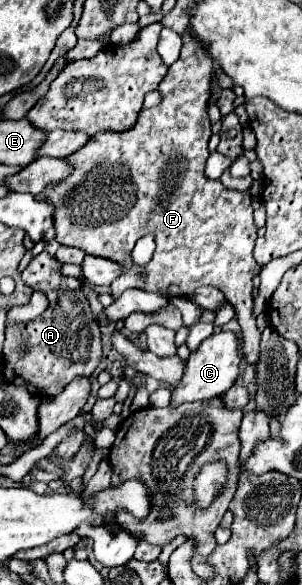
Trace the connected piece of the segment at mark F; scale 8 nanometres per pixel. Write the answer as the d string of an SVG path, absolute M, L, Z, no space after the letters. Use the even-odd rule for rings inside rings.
M187 29L185 35L183 35L183 49L181 49L179 59L169 67L165 79L159 85L159 93L163 97L161 103L157 107L153 107L153 109L143 109L141 115L139 115L137 125L131 131L123 131L123 133L101 131L93 139L89 139L89 143L85 147L81 147L79 151L75 151L73 155L69 155L69 163L75 167L73 175L69 179L65 179L63 183L55 185L55 187L49 187L47 191L43 191L37 197L39 199L49 199L55 205L55 215L53 215L55 217L55 231L57 231L57 237L55 239L61 245L77 247L77 249L83 249L89 255L113 259L113 261L125 265L125 273L119 279L115 279L115 283L111 283L113 299L119 299L121 293L125 289L131 289L131 287L137 287L137 289L143 289L143 291L149 291L149 293L157 293L157 295L165 295L165 297L191 297L199 287L207 287L207 285L213 285L213 287L221 289L225 293L227 301L235 307L235 317L237 317L237 321L239 321L239 325L243 329L243 353L245 353L245 359L251 365L255 365L257 363L257 355L259 355L259 341L261 341L261 331L255 325L253 295L251 295L251 289L253 289L251 277L261 269L257 265L255 257L253 257L253 245L255 245L255 237L257 237L257 225L253 221L253 205L251 205L251 193L249 191L233 191L233 189L223 187L223 183L219 179L205 177L205 163L207 163L207 157L209 157L207 143L209 143L209 137L211 137L211 121L209 121L209 115L207 115L207 101L209 101L211 77L213 77L213 59L209 59L209 55L205 55L205 47L201 47L201 43L197 43L197 39L193 39L193 35L189 35L189 29ZM147 233L151 233L155 237L157 249L153 253L151 263L147 263L145 267L141 267L141 265L135 265L133 263L131 251L133 251L137 239L141 239Z

